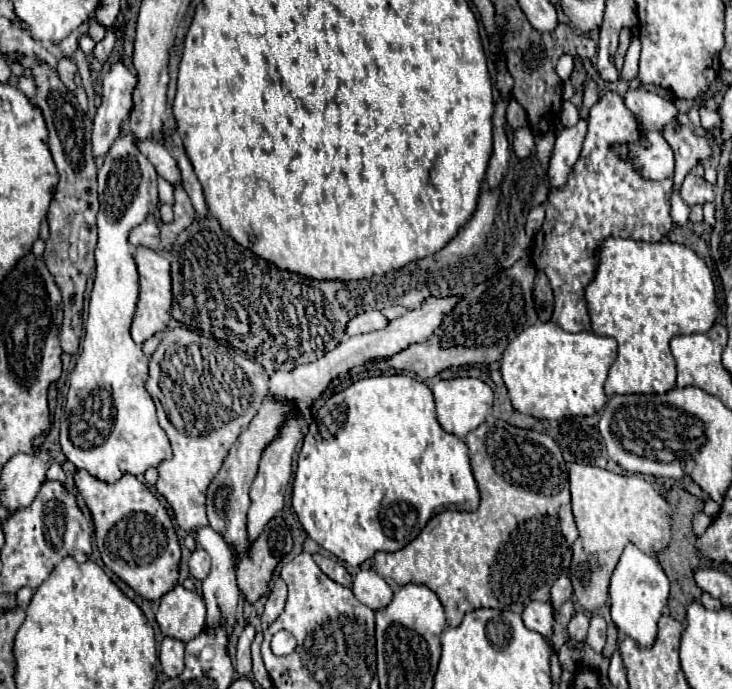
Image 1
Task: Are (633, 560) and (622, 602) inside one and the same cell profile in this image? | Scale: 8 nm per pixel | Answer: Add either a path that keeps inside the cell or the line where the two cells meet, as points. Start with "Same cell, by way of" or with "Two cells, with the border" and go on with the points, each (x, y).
Same cell, by way of (623, 581)

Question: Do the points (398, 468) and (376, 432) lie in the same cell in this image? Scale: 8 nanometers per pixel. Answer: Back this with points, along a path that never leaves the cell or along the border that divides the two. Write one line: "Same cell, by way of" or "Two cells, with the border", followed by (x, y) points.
Same cell, by way of (392, 453), (392, 444)

